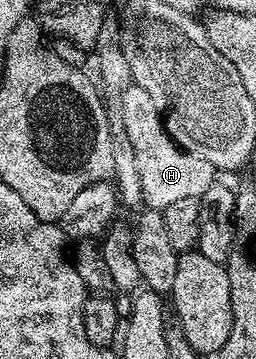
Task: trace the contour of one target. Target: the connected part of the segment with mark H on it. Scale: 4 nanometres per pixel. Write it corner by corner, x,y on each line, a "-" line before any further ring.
130,84
121,91
122,126
126,129
125,141
135,154
135,166
139,172
140,184
145,201
153,209
162,212
176,200
188,197
201,198
204,191
216,181
216,170
207,158
178,146
168,135
163,115
152,102
144,88

